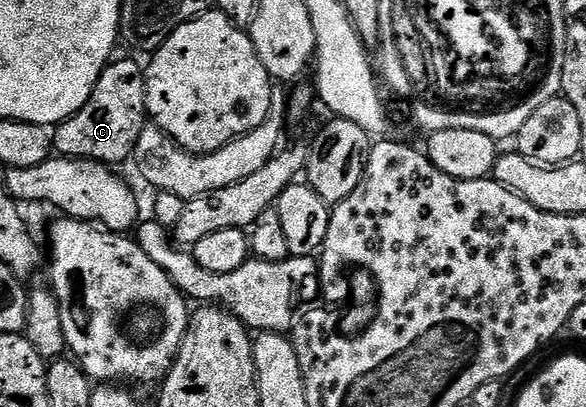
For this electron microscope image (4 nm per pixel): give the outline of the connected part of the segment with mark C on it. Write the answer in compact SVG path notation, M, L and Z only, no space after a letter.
M114 59L105 65L101 72L99 82L87 98L87 102L81 109L62 120L52 129L53 150L58 157L71 160L95 160L98 164L106 166L118 166L124 160L128 161L135 150L135 142L139 142L139 134L143 134L147 123L145 111L145 68L137 65L133 60Z

